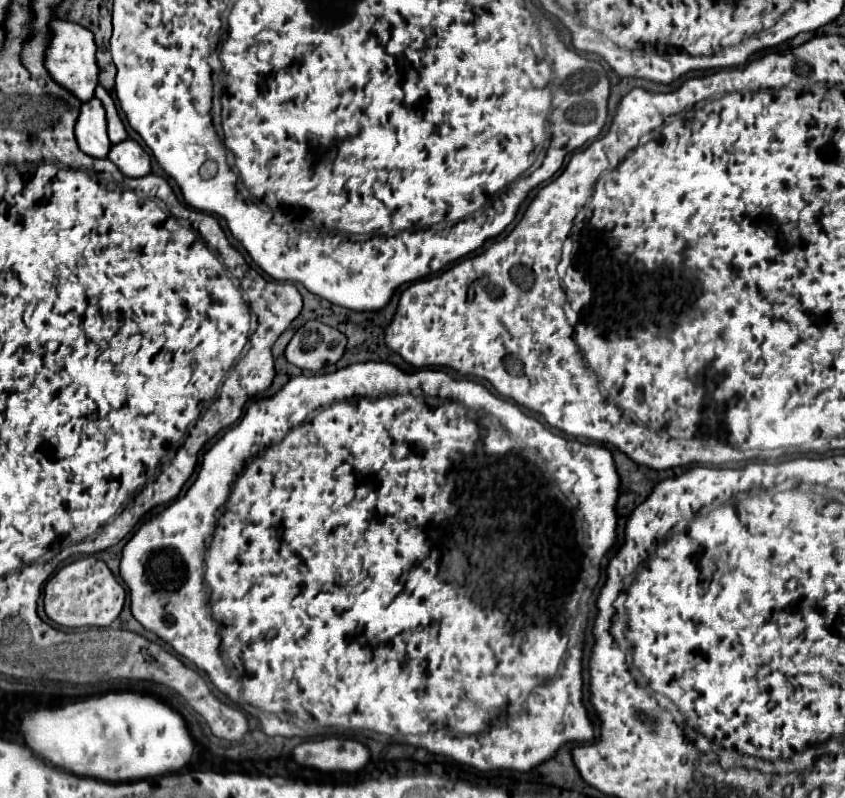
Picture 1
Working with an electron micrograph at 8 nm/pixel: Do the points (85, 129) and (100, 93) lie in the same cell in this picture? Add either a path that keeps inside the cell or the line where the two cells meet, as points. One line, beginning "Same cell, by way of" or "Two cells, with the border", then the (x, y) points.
Two cells, with the border (94, 96), (97, 97), (97, 99), (101, 100), (101, 103), (105, 108), (107, 133), (112, 145)

